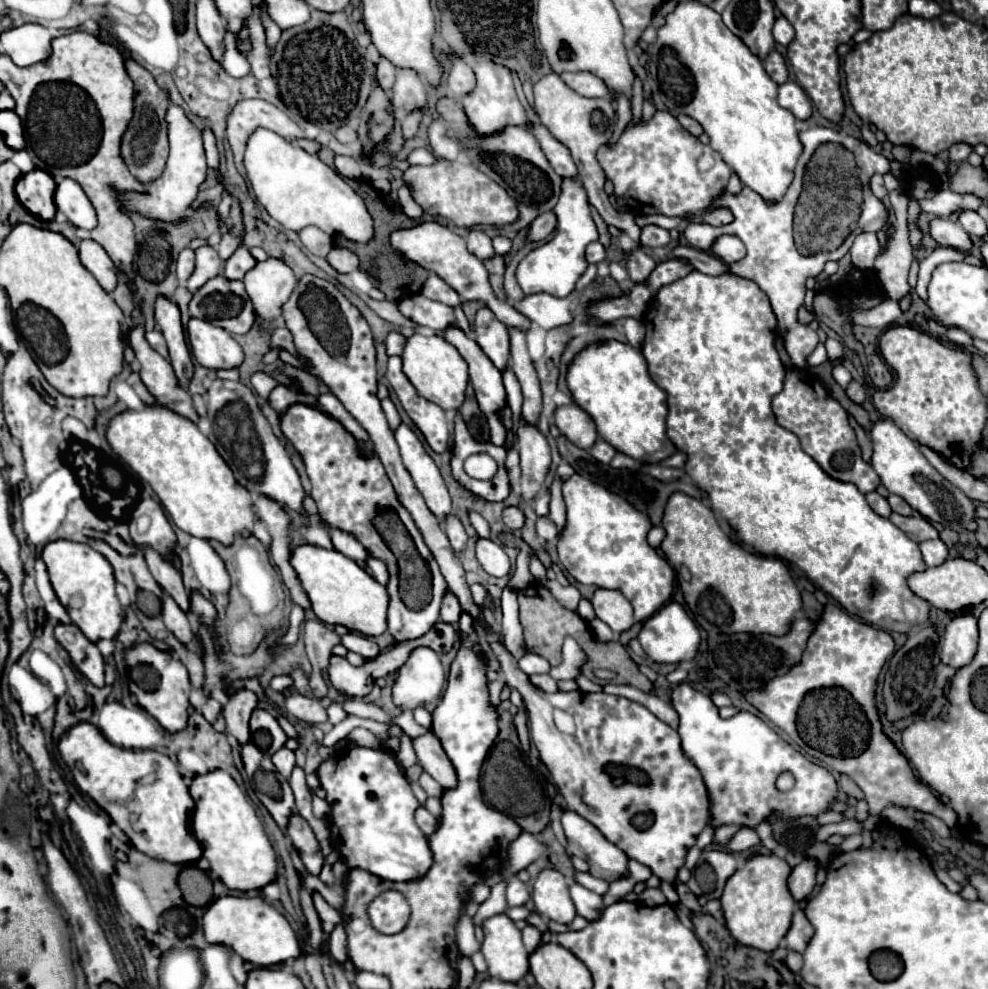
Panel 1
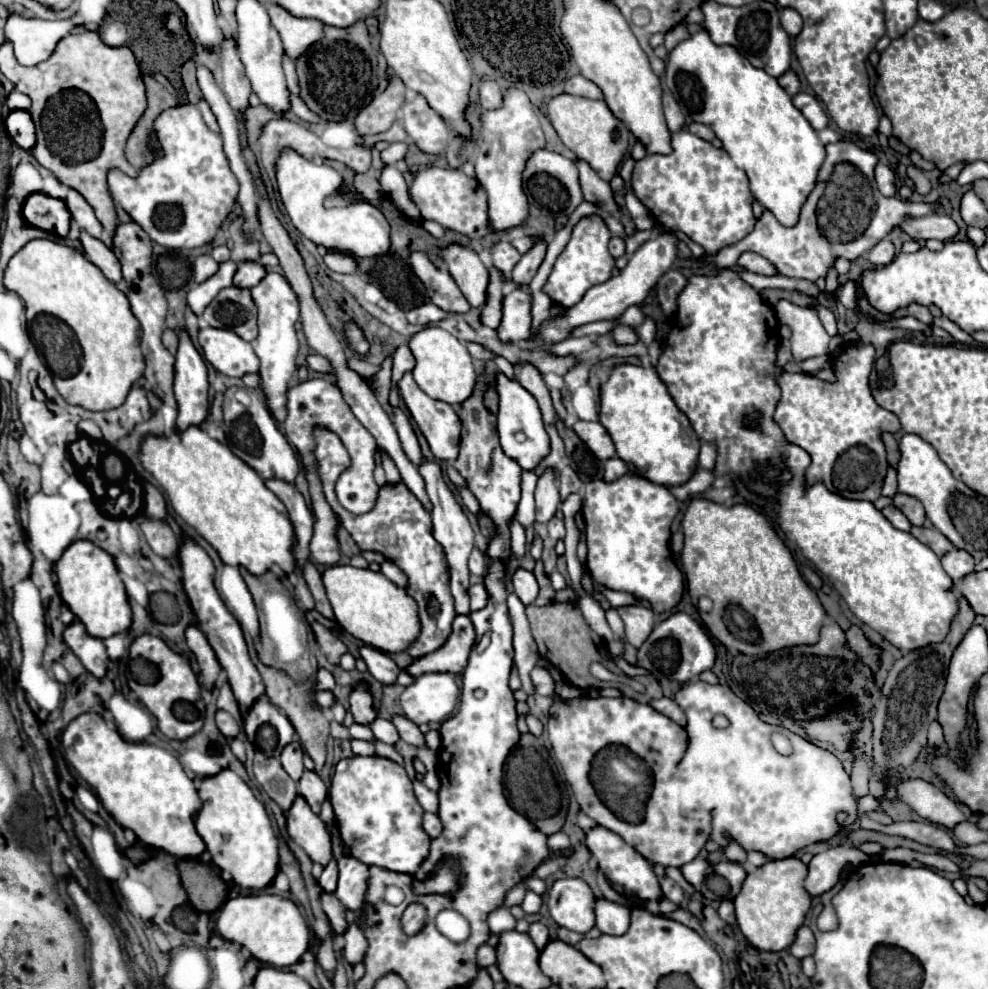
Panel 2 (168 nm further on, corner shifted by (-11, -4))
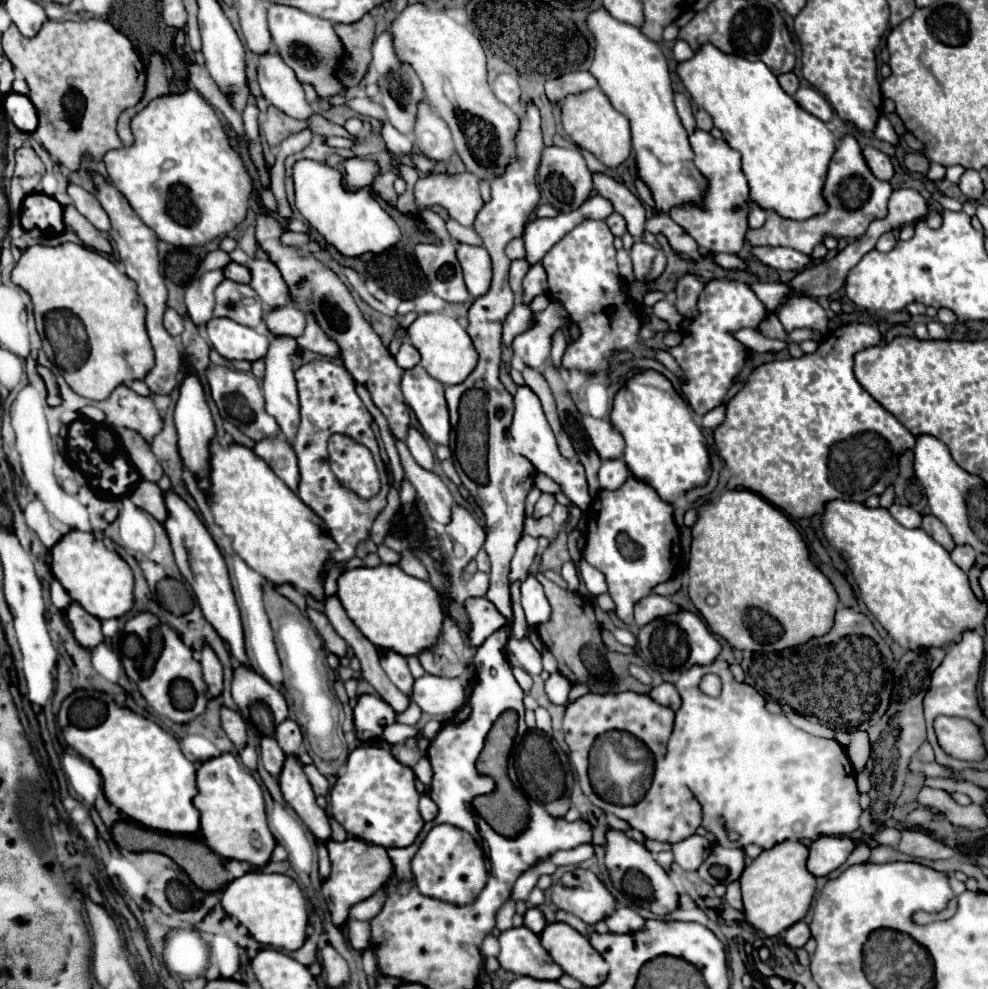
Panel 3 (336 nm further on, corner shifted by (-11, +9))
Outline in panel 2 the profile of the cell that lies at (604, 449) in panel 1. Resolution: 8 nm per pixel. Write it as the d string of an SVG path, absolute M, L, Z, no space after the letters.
M612 457L604 463L604 481L606 483L612 483L612 481L620 479L620 475L626 475L626 473L628 473L628 465L618 457Z

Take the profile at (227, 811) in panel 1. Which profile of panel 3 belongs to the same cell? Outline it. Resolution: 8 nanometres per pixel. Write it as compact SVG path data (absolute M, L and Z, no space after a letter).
M220 754L198 768L198 796L194 806L200 810L200 828L208 846L223 859L240 860L252 866L266 866L276 840L266 822L266 806L258 782L242 768L232 754Z

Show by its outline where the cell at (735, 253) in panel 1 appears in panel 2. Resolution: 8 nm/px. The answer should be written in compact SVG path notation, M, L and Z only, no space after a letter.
M750 251L744 253L738 259L738 265L744 267L746 271L752 271L752 273L758 273L758 275L776 275L776 267L758 253L750 253Z

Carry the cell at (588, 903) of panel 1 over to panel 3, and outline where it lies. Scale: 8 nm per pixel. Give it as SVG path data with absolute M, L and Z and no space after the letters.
M618 906L604 922L610 928L610 932L616 932L616 934L636 932L640 930L640 926L644 926L644 918L628 906Z

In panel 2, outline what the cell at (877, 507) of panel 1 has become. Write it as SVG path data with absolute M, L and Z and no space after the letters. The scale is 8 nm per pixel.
M888 505L888 507L884 507L882 509L882 515L896 527L896 529L900 529L900 531L910 531L910 521L902 515L902 511L898 511L896 507L892 507L892 505Z

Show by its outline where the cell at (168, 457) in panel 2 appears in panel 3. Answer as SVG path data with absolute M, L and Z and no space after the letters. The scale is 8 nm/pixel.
M216 440L208 446L210 488L204 490L206 506L212 512L214 524L232 540L234 552L264 580L274 586L290 582L298 590L308 590L314 598L324 598L320 572L328 554L336 550L336 544L324 532L322 520L300 502L300 498L288 490L270 466L256 458L250 448L242 444L222 446Z

